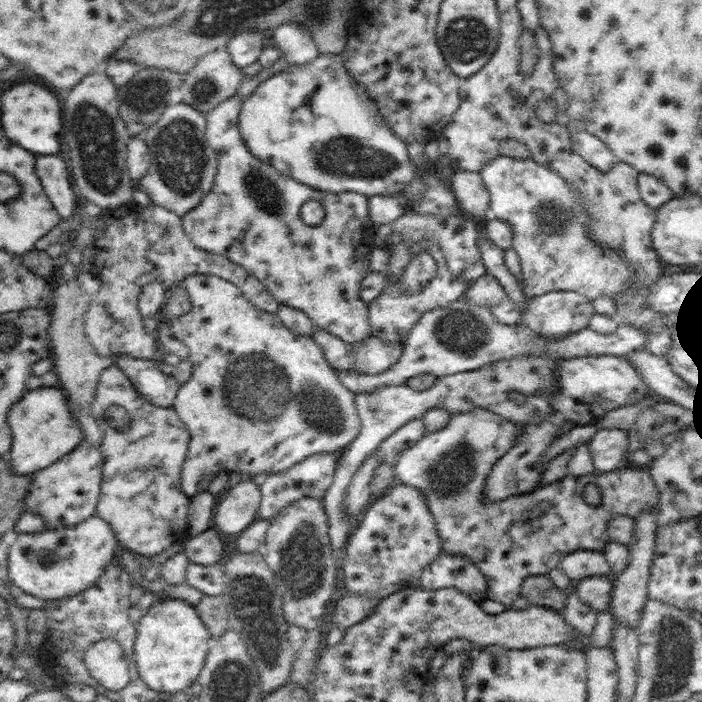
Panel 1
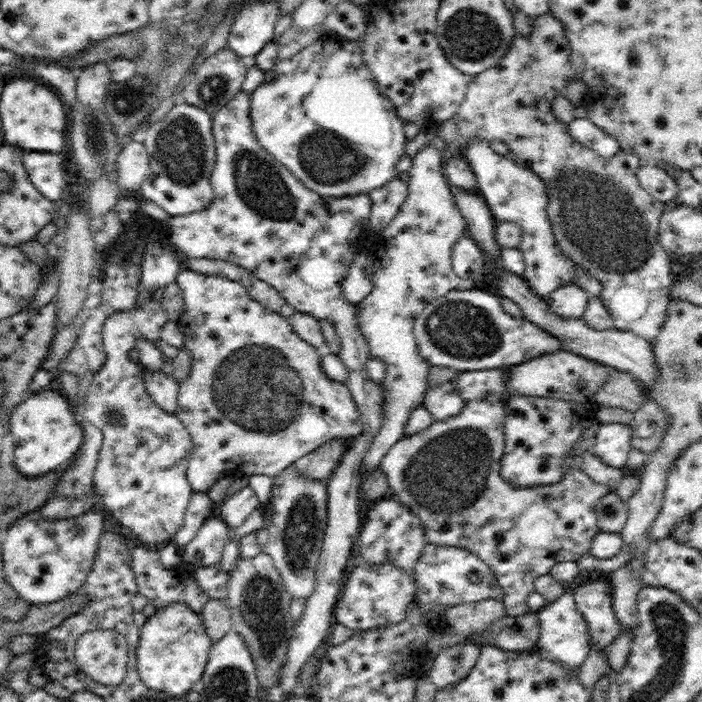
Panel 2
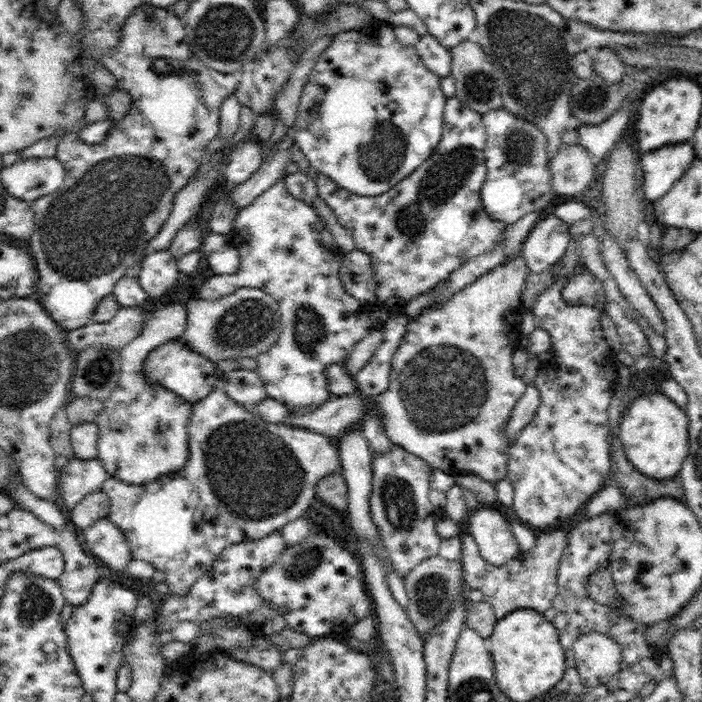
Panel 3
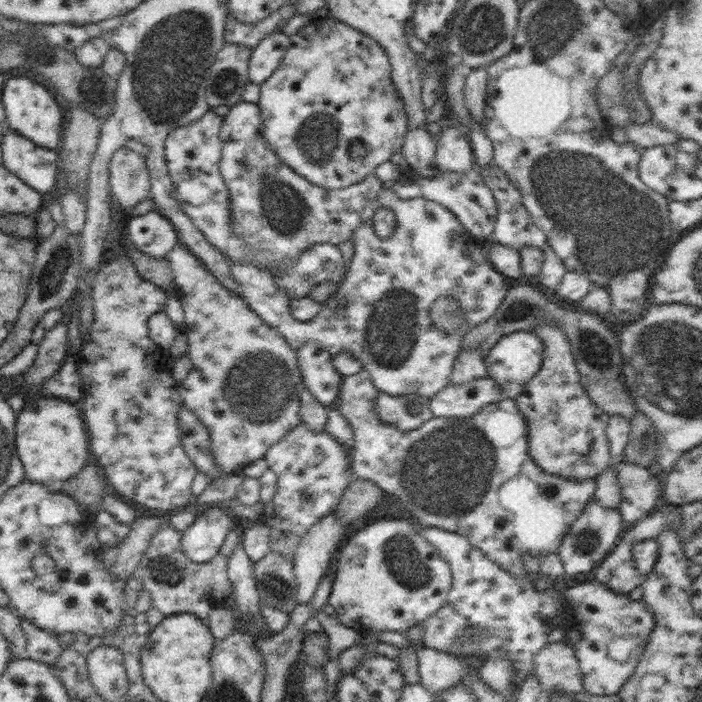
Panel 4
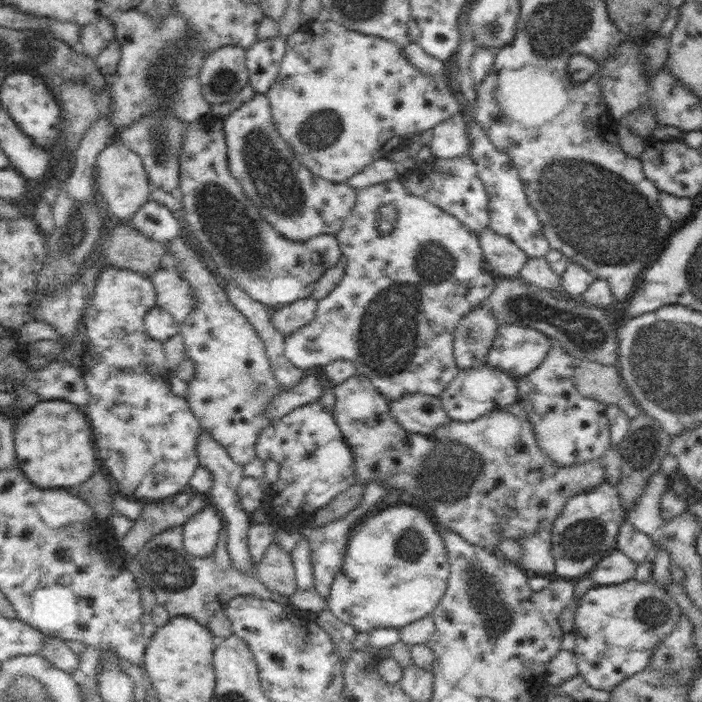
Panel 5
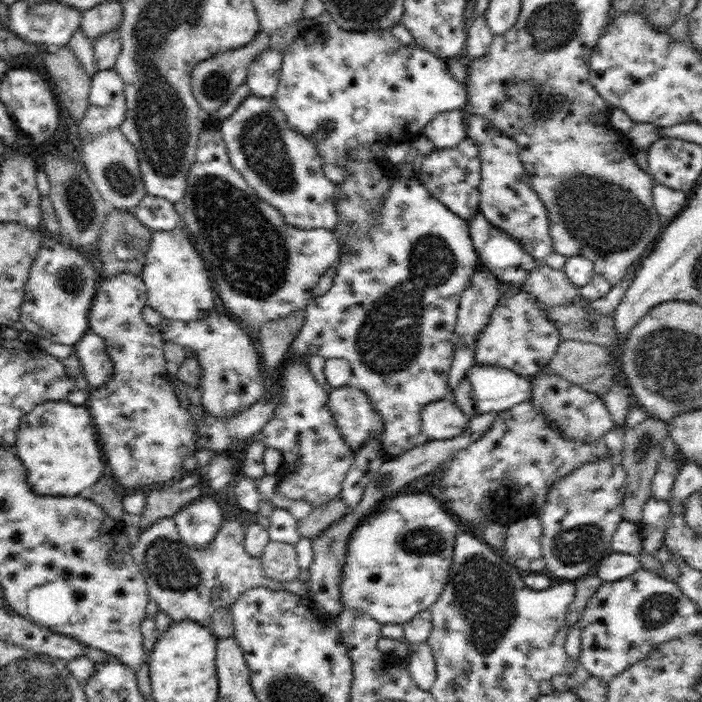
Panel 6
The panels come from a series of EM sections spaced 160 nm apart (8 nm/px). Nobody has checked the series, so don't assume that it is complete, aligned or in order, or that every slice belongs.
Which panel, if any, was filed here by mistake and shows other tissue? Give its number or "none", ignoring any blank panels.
none

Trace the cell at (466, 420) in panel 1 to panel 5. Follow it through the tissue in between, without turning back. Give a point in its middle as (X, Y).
(469, 472)

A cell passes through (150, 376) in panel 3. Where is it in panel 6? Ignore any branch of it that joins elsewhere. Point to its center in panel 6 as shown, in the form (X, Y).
(520, 337)

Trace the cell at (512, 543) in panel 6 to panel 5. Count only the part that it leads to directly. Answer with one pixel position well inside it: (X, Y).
(538, 557)

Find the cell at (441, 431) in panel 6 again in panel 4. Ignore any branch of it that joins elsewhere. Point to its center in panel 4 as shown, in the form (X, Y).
(408, 412)

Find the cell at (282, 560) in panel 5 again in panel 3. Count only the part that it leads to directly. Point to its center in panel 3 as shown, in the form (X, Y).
(431, 586)

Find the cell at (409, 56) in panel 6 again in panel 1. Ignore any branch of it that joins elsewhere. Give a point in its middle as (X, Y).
(312, 122)

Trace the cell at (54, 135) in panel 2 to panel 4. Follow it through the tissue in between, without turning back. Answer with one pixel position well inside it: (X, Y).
(30, 109)

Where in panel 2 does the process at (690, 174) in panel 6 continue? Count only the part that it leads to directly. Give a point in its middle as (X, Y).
(655, 180)

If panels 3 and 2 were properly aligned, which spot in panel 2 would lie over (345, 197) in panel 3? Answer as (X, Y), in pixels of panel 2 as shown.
(356, 197)

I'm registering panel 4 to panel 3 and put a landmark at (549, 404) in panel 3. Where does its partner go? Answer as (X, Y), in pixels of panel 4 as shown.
(152, 404)

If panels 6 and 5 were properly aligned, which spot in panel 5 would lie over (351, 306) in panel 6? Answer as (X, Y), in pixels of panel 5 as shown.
(351, 306)

